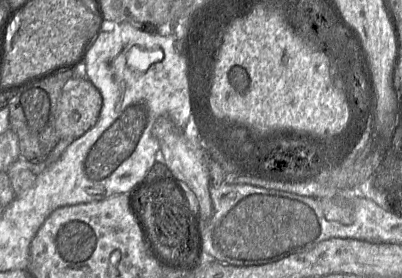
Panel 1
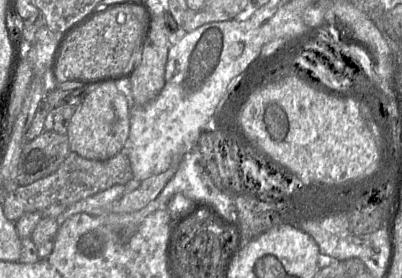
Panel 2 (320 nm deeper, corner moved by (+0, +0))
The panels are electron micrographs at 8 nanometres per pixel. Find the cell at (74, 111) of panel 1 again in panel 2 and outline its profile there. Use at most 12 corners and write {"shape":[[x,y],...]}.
{"shape":[[116,84],[91,88],[66,136],[89,160],[120,153],[131,100]]}

